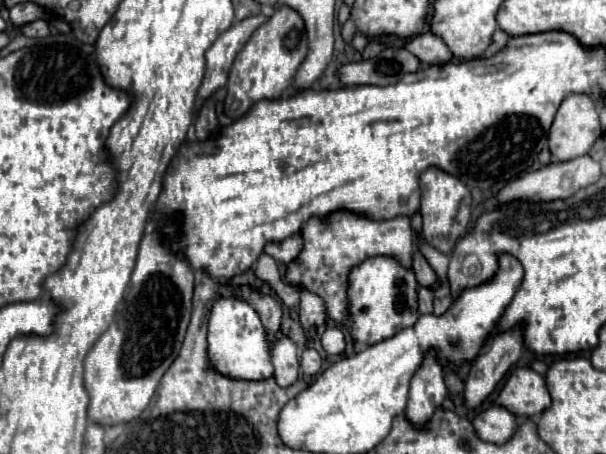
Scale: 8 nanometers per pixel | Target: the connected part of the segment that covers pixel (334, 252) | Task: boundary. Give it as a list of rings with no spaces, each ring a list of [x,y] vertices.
[[[334,211],[328,213],[324,219],[310,217],[302,225],[302,239],[304,247],[296,262],[287,265],[286,280],[296,289],[308,289],[320,295],[326,303],[328,317],[344,327],[350,325],[348,321],[348,275],[350,271],[366,261],[368,257],[386,255],[396,259],[402,267],[412,267],[412,229],[410,217],[394,217],[394,219],[368,219],[364,215],[356,215],[350,211]]]

